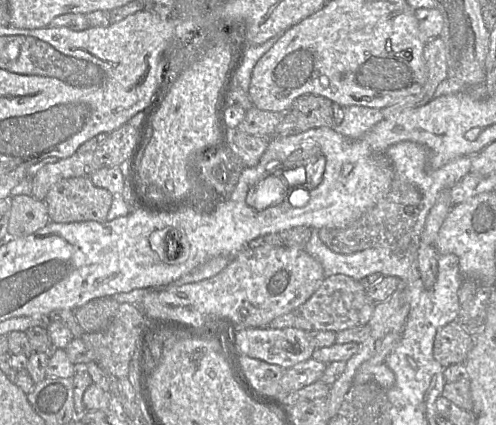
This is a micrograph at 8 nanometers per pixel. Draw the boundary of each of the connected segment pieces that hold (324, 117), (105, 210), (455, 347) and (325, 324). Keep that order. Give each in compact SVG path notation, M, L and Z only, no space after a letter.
M305 94L298 97L286 113L295 117L296 132L321 127L333 128L333 102L325 97Z
M74 177L56 182L43 201L52 222L70 223L107 221L112 200L112 193L95 186L90 177Z
M452 321L440 328L435 335L433 356L443 368L464 363L473 346L474 337L459 323Z
M336 274L326 277L313 295L294 310L295 323L293 327L305 332L321 330L336 333L366 325L373 315L374 308L375 303L358 281L346 275Z

